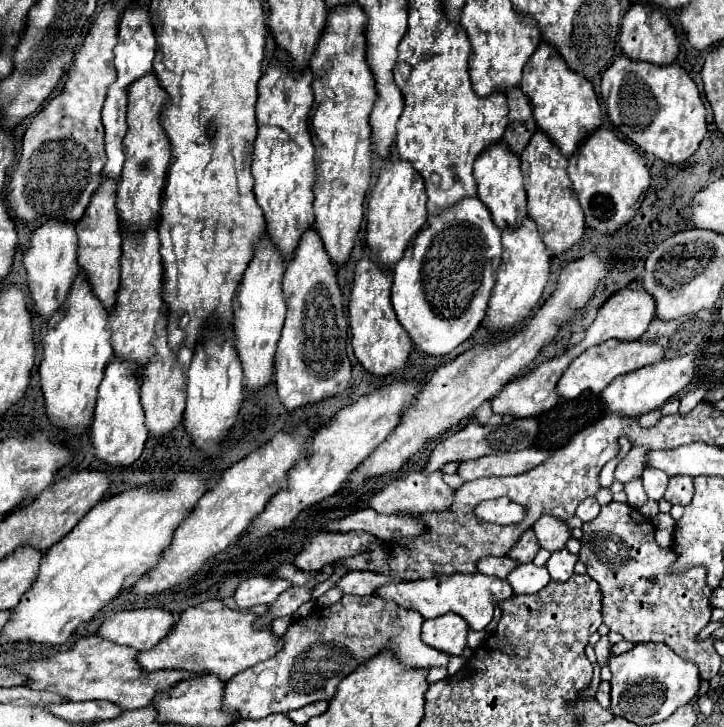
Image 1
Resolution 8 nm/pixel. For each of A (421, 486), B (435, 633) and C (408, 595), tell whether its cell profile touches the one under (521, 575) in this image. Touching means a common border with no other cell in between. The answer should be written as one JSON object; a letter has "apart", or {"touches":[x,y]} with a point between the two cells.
{"A":"apart","B":"apart","C":{"touches":[510,585]}}

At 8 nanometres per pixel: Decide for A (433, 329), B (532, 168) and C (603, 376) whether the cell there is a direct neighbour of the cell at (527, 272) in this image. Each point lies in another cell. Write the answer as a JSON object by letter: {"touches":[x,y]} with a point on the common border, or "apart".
{"A":{"touches":[495,277]},"B":{"touches":[540,235]},"C":"apart"}

